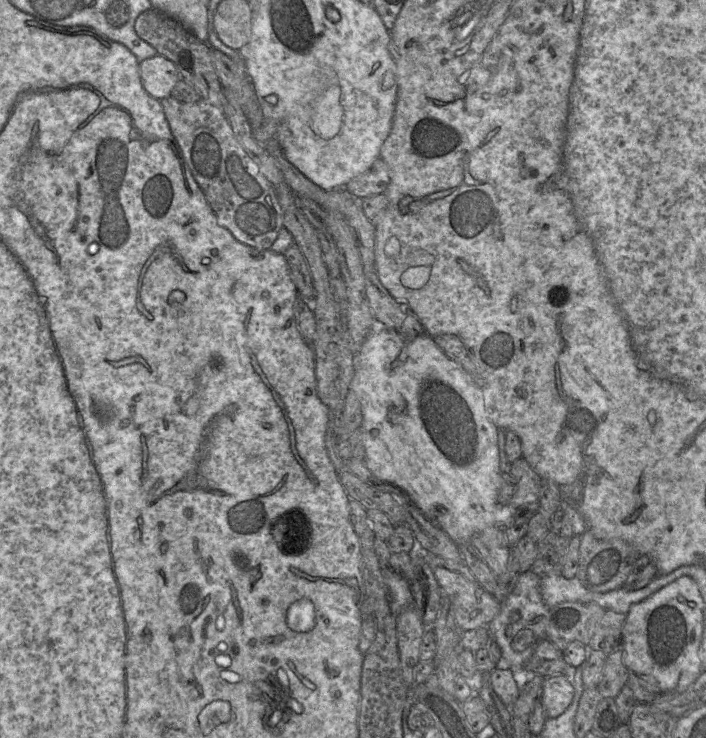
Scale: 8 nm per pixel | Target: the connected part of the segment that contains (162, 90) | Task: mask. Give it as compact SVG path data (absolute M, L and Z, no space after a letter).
M159 54L140 62L139 73L144 90L159 101L171 95L180 79L174 64Z

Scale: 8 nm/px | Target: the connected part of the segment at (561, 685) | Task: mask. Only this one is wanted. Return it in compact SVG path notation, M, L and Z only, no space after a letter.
M564 675L546 677L542 686L540 701L548 718L563 714L572 703L574 687Z

